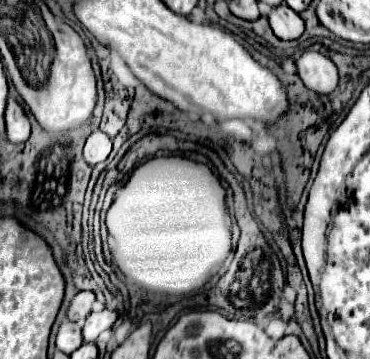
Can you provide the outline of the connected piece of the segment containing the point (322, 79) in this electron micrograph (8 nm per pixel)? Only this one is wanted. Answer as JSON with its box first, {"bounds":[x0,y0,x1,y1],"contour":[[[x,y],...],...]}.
{"bounds":[297,52,337,94],"contour":[[[303,52],[297,60],[297,72],[303,84],[317,94],[331,94],[337,88],[337,66],[321,52]]]}

